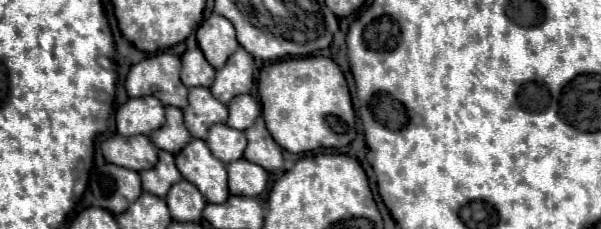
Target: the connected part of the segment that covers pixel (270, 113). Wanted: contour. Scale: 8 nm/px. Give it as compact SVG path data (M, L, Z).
M296 57L266 65L258 77L262 117L274 141L290 153L346 147L356 137L350 91L330 57Z

